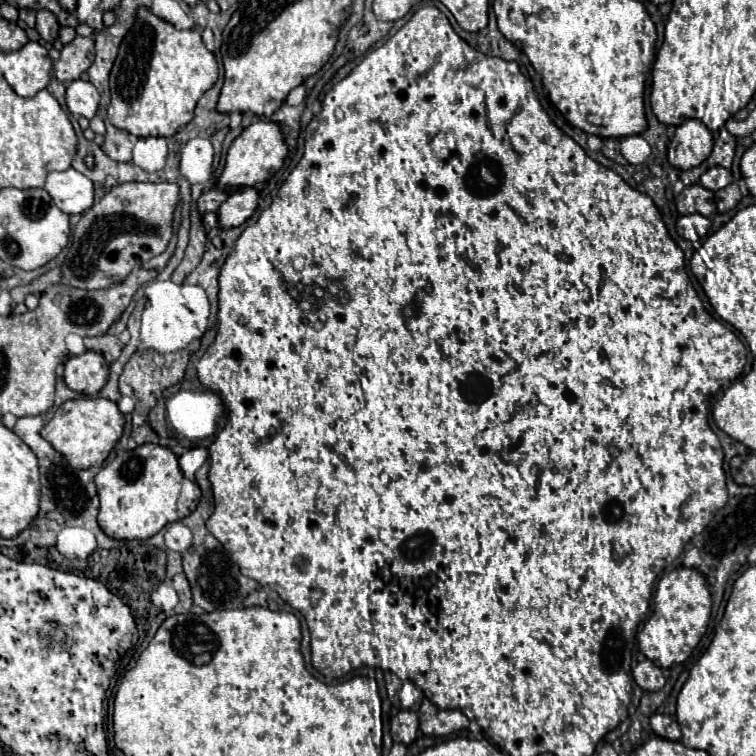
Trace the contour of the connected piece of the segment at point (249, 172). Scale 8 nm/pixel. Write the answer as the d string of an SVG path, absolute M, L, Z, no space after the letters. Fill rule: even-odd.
M256 122L250 124L230 146L226 156L226 166L222 178L218 178L218 188L236 188L236 186L254 186L268 180L276 170L282 168L284 158L288 156L288 142L278 122Z

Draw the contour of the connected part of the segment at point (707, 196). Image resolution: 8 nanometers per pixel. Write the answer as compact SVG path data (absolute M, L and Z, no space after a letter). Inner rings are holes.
M692 184L692 186L684 188L684 192L680 192L680 196L676 198L676 208L680 214L696 214L698 212L698 214L710 218L716 212L714 192L700 184Z

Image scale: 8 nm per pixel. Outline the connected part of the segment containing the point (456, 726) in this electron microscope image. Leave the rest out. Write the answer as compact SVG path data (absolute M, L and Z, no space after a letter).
M428 698L422 700L418 710L420 730L426 736L450 736L462 730L462 712L458 710L440 710Z

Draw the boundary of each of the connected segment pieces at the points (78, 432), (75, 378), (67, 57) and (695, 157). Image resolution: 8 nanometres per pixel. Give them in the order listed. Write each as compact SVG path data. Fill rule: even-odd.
M82 396L64 402L40 434L70 462L72 468L82 470L90 466L100 466L108 458L108 454L122 436L124 422L124 414L118 410L116 402L108 398Z
M92 350L80 356L70 356L64 366L64 382L80 394L96 396L108 380L108 362Z
M76 36L60 52L60 60L54 64L54 76L60 82L72 82L82 78L94 60L94 40Z
M688 120L676 128L668 144L668 162L678 170L700 166L712 152L712 134L700 120Z

